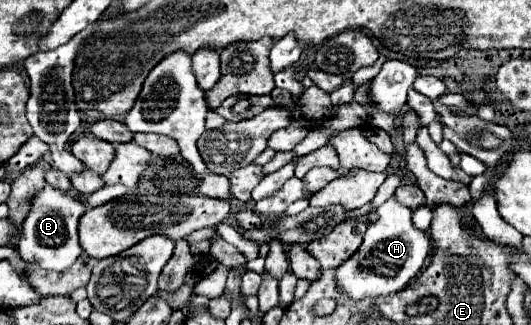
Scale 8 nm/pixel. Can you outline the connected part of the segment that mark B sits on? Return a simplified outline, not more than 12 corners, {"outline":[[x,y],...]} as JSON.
{"outline":[[52,185],[34,193],[20,257],[52,271],[82,253],[86,205]]}

